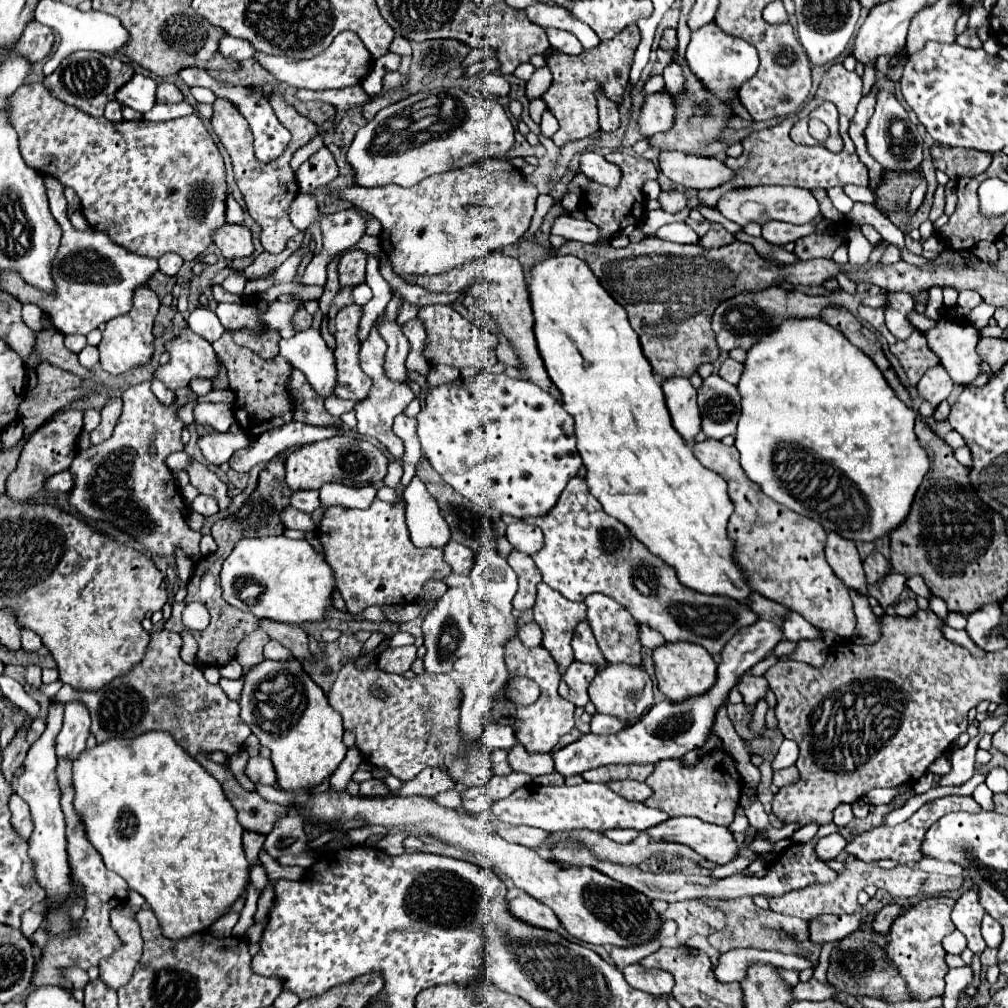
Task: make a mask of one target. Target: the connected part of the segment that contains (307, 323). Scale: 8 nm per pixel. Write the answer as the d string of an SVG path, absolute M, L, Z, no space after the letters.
M301 307L301 309L295 313L293 325L295 325L295 331L305 331L305 329L309 329L309 327L311 327L311 315Z

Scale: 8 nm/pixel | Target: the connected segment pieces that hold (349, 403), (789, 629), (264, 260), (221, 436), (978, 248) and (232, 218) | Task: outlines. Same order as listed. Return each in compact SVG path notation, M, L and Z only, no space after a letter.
M333 395L324 401L325 409L335 417L341 417L343 413L353 410L355 405L360 401L347 400Z
M789 610L782 626L786 640L821 640L821 630L811 625L798 613Z
M299 233L297 237L293 237L293 239L287 243L286 248L278 254L271 254L267 253L267 251L263 251L261 255L257 255L257 257L253 259L253 263L243 271L243 275L247 275L247 277L261 277L261 275L265 275L265 273L277 269L277 267L299 247L301 239L303 239L303 233Z
M219 431L205 433L197 439L197 445L203 457L213 465L221 465L229 461L231 455L239 451L239 447L247 447L249 443L251 443L249 435L243 435L243 433L233 435L233 433L219 433Z
M981 241L973 248L973 253L982 261L995 262L999 258L999 252L994 242Z
M229 193L229 195L227 196L226 205L226 221L230 223L243 224L243 210L238 202L233 198L231 193Z

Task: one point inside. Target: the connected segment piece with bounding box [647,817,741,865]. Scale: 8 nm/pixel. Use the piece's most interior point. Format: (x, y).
(717, 844)

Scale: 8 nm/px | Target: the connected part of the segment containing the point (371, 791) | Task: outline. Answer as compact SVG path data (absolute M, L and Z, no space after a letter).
M369 779L365 783L361 783L359 787L359 795L361 797L385 797L389 795L389 789L385 787L385 783L381 783L381 779Z

